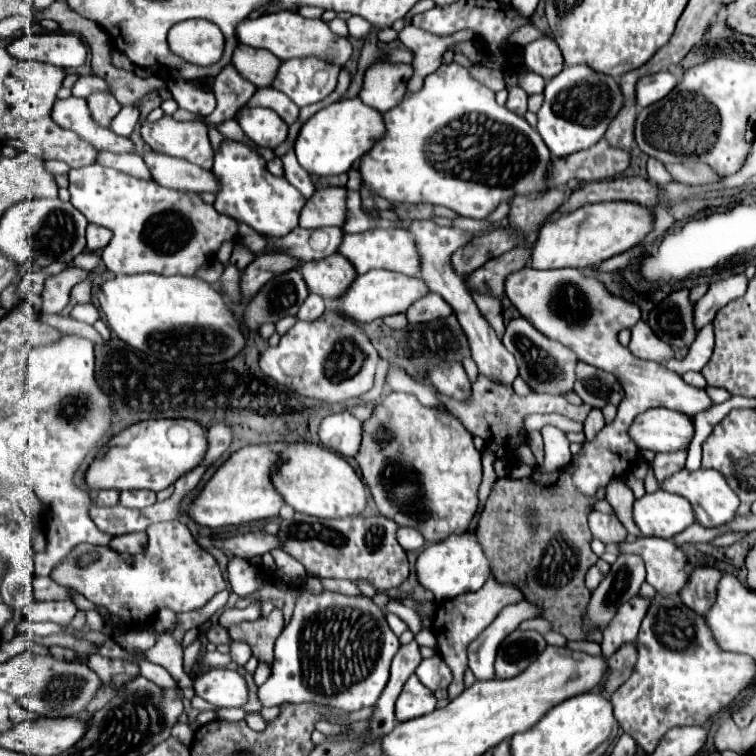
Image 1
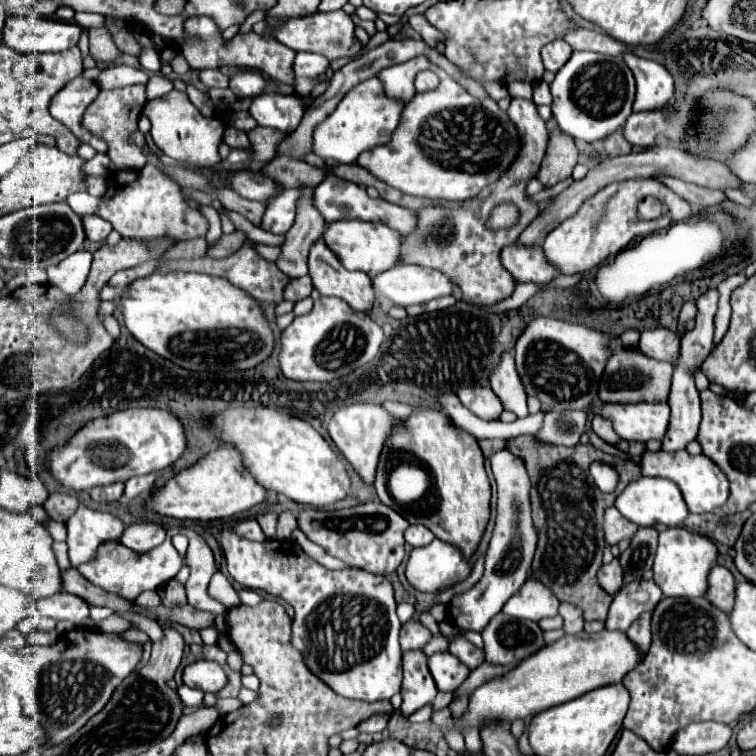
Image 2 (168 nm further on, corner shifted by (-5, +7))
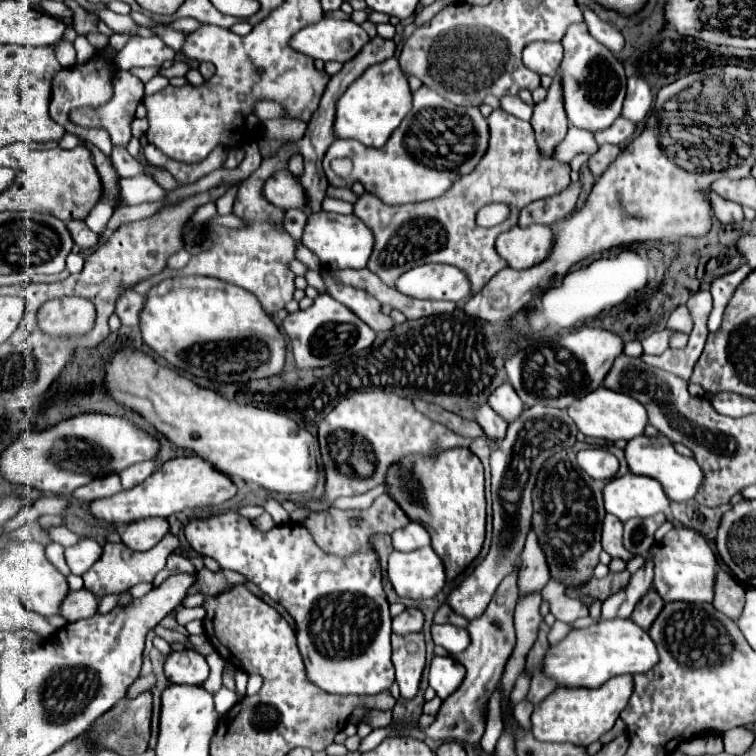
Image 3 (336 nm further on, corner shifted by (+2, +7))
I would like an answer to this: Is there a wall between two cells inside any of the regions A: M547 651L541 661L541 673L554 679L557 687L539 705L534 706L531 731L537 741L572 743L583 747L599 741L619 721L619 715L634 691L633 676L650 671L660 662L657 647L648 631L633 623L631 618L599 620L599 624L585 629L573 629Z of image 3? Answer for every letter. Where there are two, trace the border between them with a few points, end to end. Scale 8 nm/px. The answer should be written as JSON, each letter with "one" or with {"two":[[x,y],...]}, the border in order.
{"A":{"two":[[633,675],[627,673],[612,676],[597,687],[576,687],[563,684],[557,686]]}}

